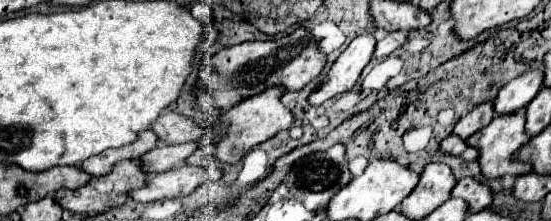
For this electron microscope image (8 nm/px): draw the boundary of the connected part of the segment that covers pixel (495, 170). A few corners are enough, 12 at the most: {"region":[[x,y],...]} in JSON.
{"region":[[525,107],[471,135],[487,179],[525,175],[513,153],[529,141]]}

